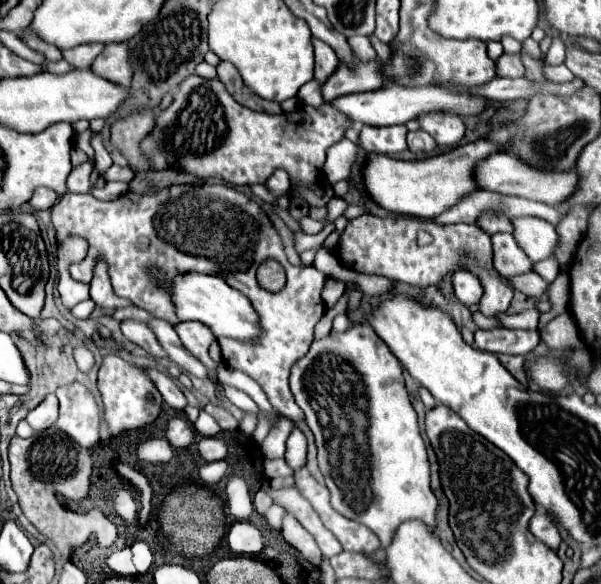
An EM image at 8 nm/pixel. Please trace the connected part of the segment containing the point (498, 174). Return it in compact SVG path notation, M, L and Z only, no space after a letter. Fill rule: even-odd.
M506 152L492 154L490 158L482 160L476 166L476 180L478 180L480 188L484 188L484 190L510 194L510 196L520 196L520 198L544 202L544 204L550 204L550 206L560 206L578 188L578 172L576 172L576 168L562 170L562 172L560 170L540 170L540 168L534 168L534 166L528 166L528 162L524 162L524 160L516 158L516 156L510 156Z

